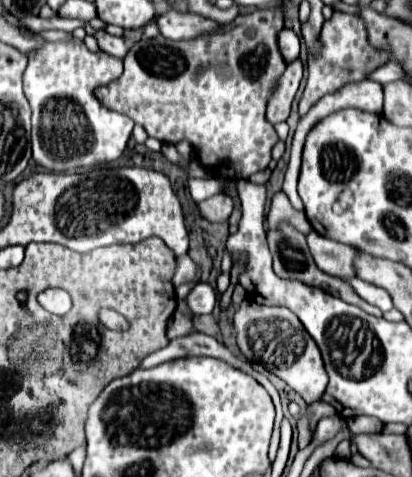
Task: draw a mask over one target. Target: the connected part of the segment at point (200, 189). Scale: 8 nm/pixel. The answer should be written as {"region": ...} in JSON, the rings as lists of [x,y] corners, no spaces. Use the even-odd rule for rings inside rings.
{"region":[[[189,175],[189,193],[193,197],[195,203],[203,201],[203,199],[209,199],[211,195],[219,193],[219,183],[213,179],[213,177],[203,177],[203,179],[197,179],[197,177],[191,177]]]}

